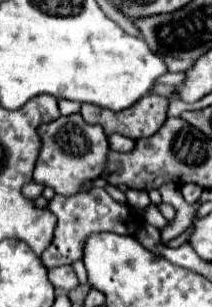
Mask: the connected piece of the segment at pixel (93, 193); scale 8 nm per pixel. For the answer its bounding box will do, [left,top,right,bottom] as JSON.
[41,189,143,269]

